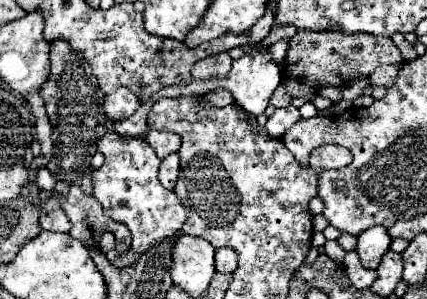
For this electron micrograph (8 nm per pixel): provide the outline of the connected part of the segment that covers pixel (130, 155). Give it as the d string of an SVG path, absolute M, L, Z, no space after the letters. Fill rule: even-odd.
M105 134L99 140L99 150L105 156L105 164L99 170L93 170L93 194L101 202L105 214L109 214L115 222L121 222L129 228L133 236L133 258L123 258L115 252L115 238L113 234L103 234L99 248L107 256L107 260L117 266L133 266L149 246L165 242L179 234L185 222L185 208L177 200L173 190L167 190L157 180L157 168L161 160L155 156L153 148L141 138L127 138L117 134Z

